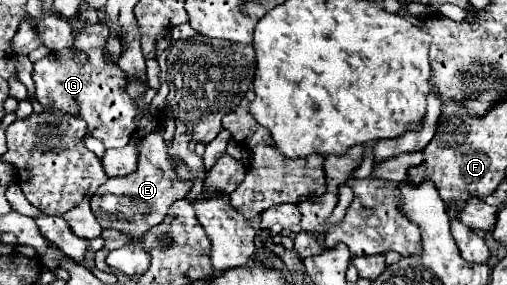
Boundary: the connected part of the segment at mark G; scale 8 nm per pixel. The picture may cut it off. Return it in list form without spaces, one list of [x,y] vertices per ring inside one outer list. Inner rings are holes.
[[[86,25],[82,33],[74,35],[74,47],[62,49],[62,55],[50,55],[34,63],[32,79],[36,85],[36,99],[44,109],[62,111],[68,115],[78,115],[88,123],[88,135],[100,139],[106,149],[110,147],[126,147],[132,133],[136,131],[134,115],[136,105],[126,93],[126,77],[120,69],[104,59],[104,43],[108,39],[108,27]],[[74,51],[84,51],[88,61],[78,65],[74,61]]]

